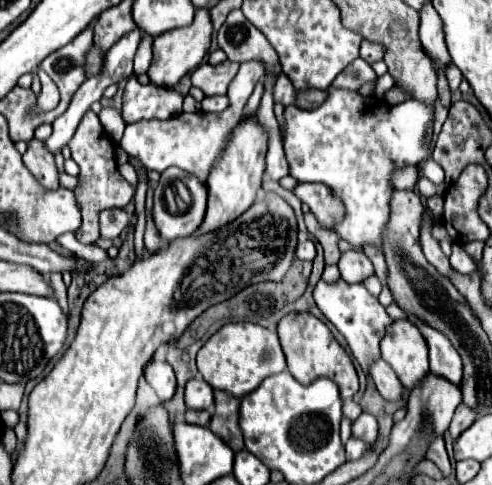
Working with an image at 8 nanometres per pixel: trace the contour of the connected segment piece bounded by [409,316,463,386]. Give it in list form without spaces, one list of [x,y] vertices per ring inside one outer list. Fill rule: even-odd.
[[[409,316],[411,322],[421,330],[421,334],[425,336],[427,344],[429,344],[429,362],[431,362],[431,374],[449,380],[451,384],[459,386],[461,384],[461,376],[463,376],[463,366],[461,366],[461,356],[459,352],[453,348],[453,344],[449,342],[449,338],[431,328],[427,322],[419,320],[417,316]]]

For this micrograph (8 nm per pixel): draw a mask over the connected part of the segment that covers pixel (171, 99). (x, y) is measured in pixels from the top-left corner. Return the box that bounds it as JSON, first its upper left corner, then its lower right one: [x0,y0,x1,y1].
[123,76,183,122]

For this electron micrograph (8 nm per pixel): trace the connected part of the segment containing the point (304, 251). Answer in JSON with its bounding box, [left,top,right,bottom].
[295,238,315,260]

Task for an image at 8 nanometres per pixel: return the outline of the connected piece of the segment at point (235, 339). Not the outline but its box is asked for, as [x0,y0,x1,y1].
[197,322,287,398]

